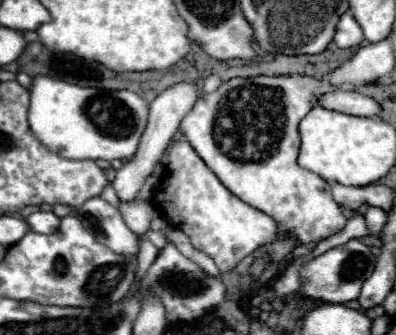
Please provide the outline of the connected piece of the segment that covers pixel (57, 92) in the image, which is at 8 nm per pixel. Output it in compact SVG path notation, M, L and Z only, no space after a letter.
M35 75L27 121L35 137L65 159L131 159L147 125L149 105L133 91L99 91L47 75Z

